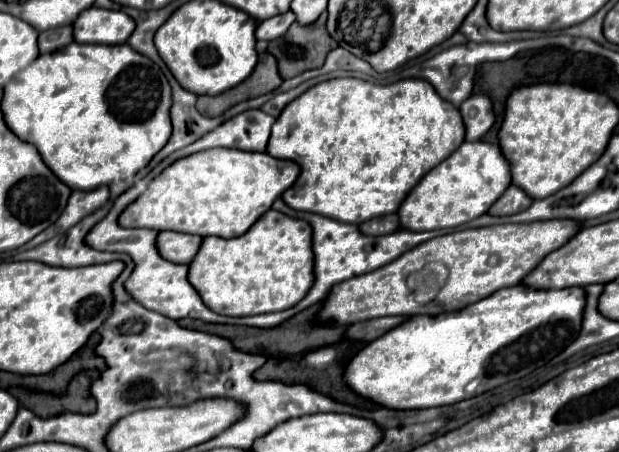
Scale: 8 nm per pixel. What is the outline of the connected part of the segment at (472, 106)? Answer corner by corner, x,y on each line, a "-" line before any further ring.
471,95
467,101
463,101
459,111
463,115
463,123
467,129
467,141
481,139
495,123
493,105
487,95

